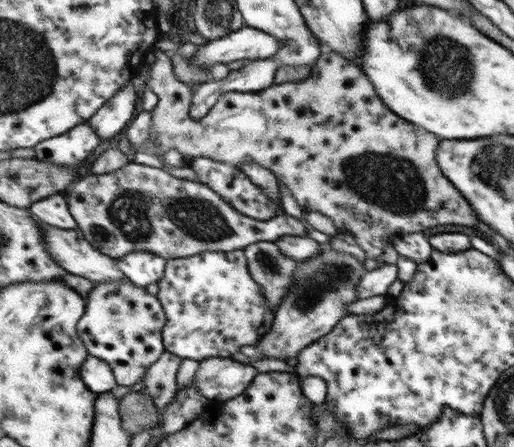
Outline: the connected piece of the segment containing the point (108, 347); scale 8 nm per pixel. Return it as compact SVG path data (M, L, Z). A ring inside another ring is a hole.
M125 278L125 281L96 284L93 292L89 293L86 304L86 315L78 324L78 333L87 346L87 352L111 365L119 385L130 387L141 382L150 366L166 352L164 328L167 324L167 316L161 300Z

